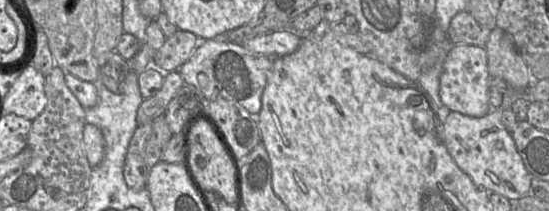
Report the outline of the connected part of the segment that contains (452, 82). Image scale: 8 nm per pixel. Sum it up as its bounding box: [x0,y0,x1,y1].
[440,44,492,117]

